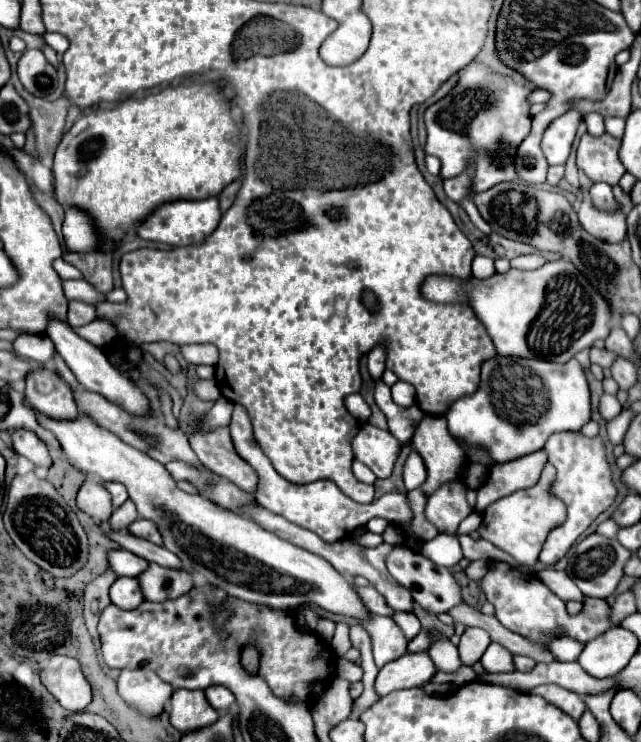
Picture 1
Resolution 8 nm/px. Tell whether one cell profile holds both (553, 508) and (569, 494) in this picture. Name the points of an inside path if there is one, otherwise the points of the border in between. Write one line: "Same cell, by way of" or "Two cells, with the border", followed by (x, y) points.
Two cells, with the border (539, 561), (540, 552), (551, 529), (564, 523), (565, 517), (567, 517), (565, 504), (552, 490), (555, 482), (554, 465), (547, 463)

